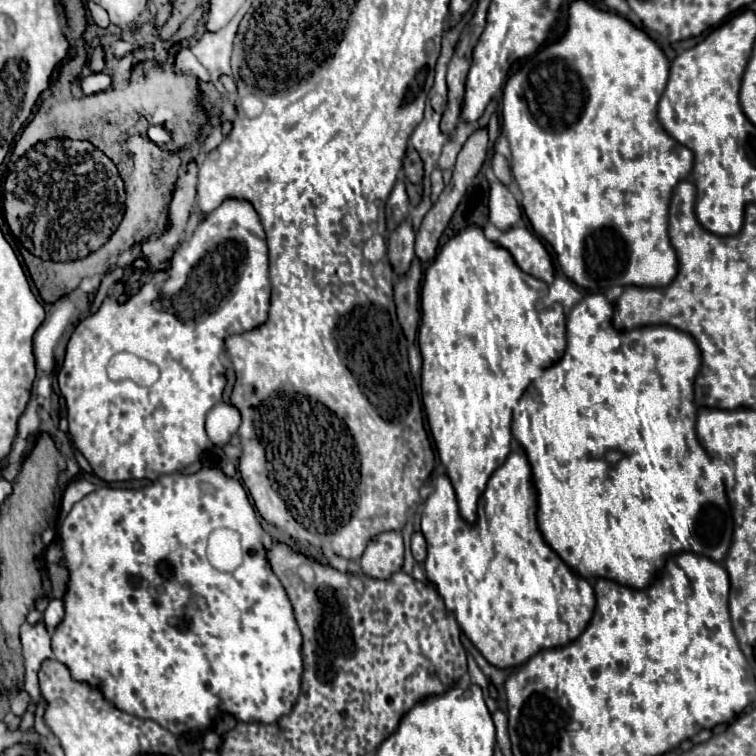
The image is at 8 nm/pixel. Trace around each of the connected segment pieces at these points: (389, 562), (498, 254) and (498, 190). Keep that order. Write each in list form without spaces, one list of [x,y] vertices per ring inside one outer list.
[[[387,531],[373,537],[361,557],[361,571],[373,579],[389,579],[401,571],[403,539],[399,531]]]
[[[475,225],[467,227],[465,231],[461,231],[453,239],[449,239],[443,245],[441,253],[435,257],[435,261],[425,271],[425,281],[423,281],[423,289],[421,289],[421,311],[423,311],[423,315],[421,315],[421,325],[419,325],[419,349],[421,349],[421,357],[423,357],[421,395],[423,395],[423,405],[425,405],[425,413],[427,413],[429,431],[433,435],[439,459],[445,467],[445,475],[451,479],[451,485],[455,489],[461,517],[467,523],[477,521],[477,501],[479,501],[481,493],[485,491],[485,485],[487,485],[489,477],[493,475],[493,471],[497,467],[501,467],[511,453],[511,413],[513,413],[513,407],[517,405],[517,401],[521,399],[525,389],[531,385],[533,377],[537,377],[537,373],[541,373],[541,369],[545,369],[545,365],[549,365],[549,361],[557,361],[557,357],[561,357],[561,353],[565,353],[565,313],[563,313],[563,307],[559,303],[553,303],[549,309],[539,311],[537,301],[545,293],[547,293],[547,285],[543,281],[537,281],[537,279],[529,277],[527,273],[523,273],[515,265],[515,261],[511,259],[509,251],[505,251],[503,247],[487,241],[483,231]]]
[[[493,181],[489,185],[489,221],[497,229],[507,231],[519,219],[521,219],[521,209],[517,199],[511,195],[511,191],[503,183]]]

